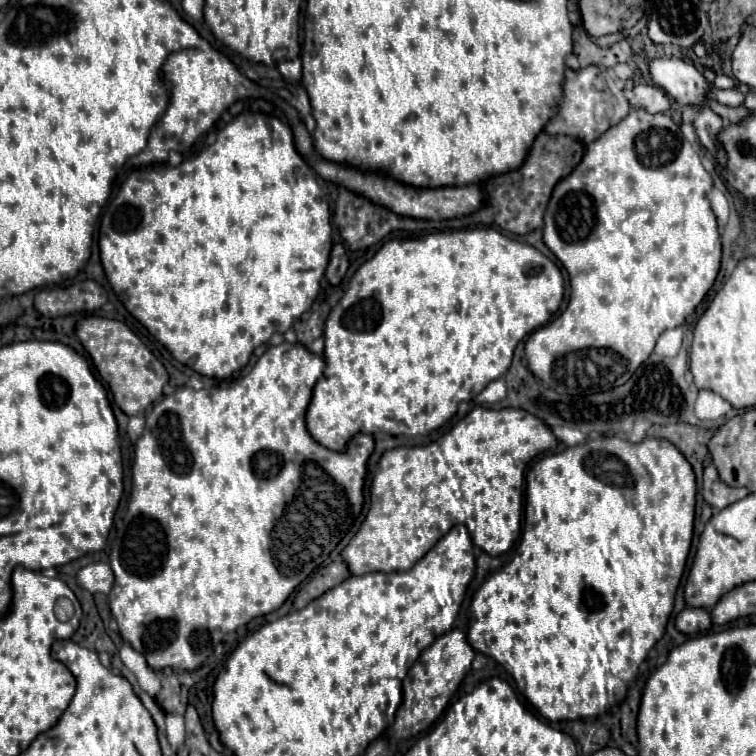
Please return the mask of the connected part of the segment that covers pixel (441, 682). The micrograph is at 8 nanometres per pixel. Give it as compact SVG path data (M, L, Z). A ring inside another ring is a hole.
M453 629L437 637L433 645L429 645L421 653L421 657L415 661L415 665L409 669L407 677L403 679L403 701L395 713L393 727L389 729L389 739L393 745L397 745L403 739L409 739L415 733L429 729L443 715L459 683L471 669L473 657L475 657L475 651L467 643L465 633L459 629Z

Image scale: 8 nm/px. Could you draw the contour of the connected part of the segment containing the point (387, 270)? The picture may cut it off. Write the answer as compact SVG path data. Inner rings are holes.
M481 227L481 229L461 229L436 231L428 233L417 239L391 239L381 245L381 249L373 255L373 259L365 261L357 273L351 277L349 287L341 301L331 309L327 321L325 321L325 373L313 387L313 397L305 413L307 431L311 437L321 443L327 449L341 451L345 449L345 443L355 433L389 433L389 435L429 435L433 429L441 427L447 419L451 419L457 413L459 403L473 399L479 395L491 381L501 379L509 365L515 351L515 345L533 329L545 325L551 315L559 309L563 301L563 277L559 267L547 259L543 253L539 253L535 247L515 241L501 231L493 227Z

